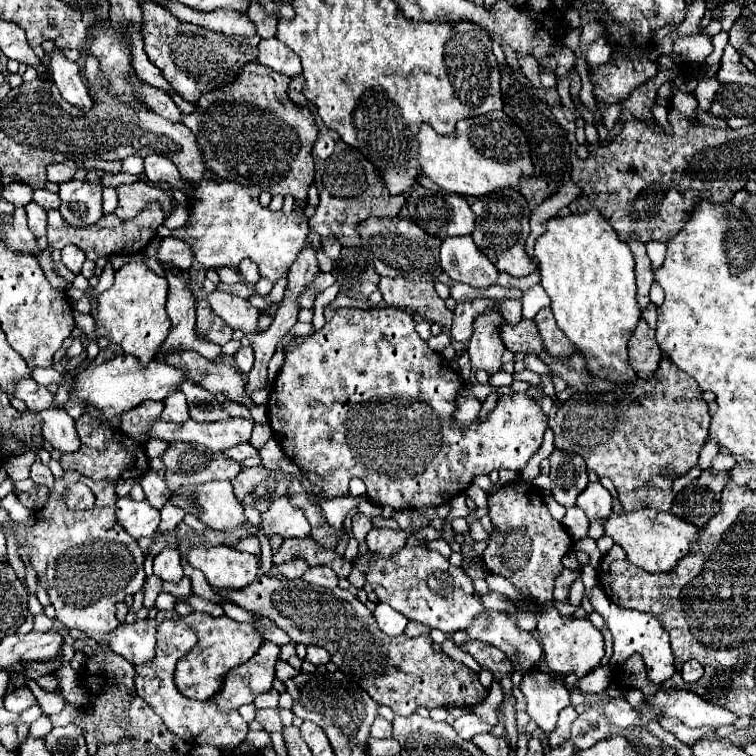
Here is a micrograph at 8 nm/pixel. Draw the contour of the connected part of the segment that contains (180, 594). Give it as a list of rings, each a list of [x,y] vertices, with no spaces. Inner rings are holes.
[[[183,576],[181,582],[173,582],[173,584],[171,582],[165,582],[163,584],[163,590],[169,592],[169,594],[173,594],[173,596],[177,596],[177,598],[189,598],[189,596],[193,596],[191,580],[187,576]]]

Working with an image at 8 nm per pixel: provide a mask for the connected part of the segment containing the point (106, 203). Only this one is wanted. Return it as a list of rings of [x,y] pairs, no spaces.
[[[103,186],[103,214],[109,214],[117,208],[117,190],[113,186]]]

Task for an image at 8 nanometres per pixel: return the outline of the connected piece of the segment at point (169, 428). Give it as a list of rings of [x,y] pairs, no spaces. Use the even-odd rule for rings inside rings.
[[[191,418],[183,424],[157,420],[151,426],[151,438],[161,438],[167,442],[195,442],[213,452],[221,452],[241,442],[249,442],[253,426],[255,422],[249,418],[225,418],[209,424],[199,424]]]

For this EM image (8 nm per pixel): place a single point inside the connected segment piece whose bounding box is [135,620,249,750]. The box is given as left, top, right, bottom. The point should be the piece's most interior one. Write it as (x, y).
(197, 723)

